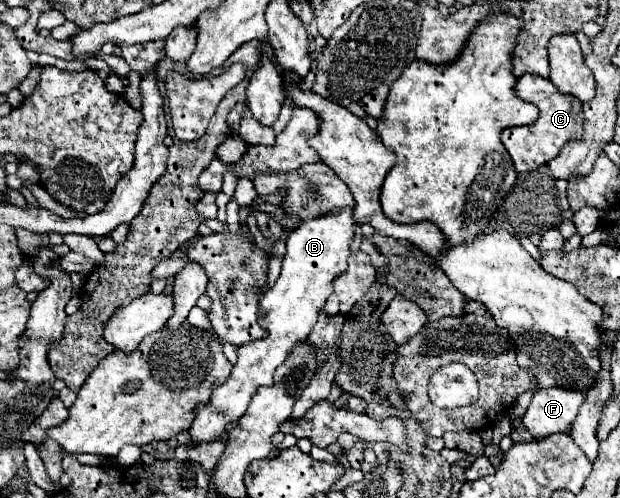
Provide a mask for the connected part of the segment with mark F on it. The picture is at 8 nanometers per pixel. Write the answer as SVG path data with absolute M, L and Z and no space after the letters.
M540 388L540 392L534 392L522 424L536 440L556 432L566 432L576 420L582 402L582 392L570 392L564 388Z

